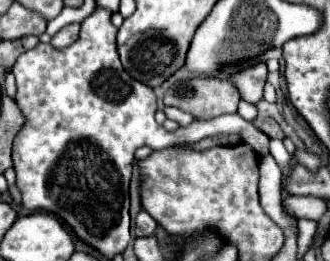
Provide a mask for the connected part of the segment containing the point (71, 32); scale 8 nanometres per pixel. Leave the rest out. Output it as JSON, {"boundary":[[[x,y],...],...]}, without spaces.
{"boundary":[[[73,23],[73,25],[67,25],[63,27],[53,39],[51,39],[51,45],[53,47],[69,47],[75,39],[79,37],[79,23]]]}

